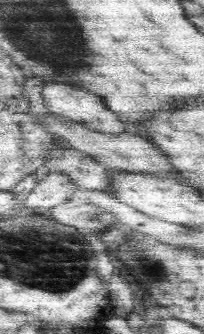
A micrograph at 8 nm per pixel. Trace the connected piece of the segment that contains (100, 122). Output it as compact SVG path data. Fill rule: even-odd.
M64 82L62 85L62 115L74 121L83 121L100 131L122 132L122 125L116 113L107 108L104 99L88 91L87 87Z

